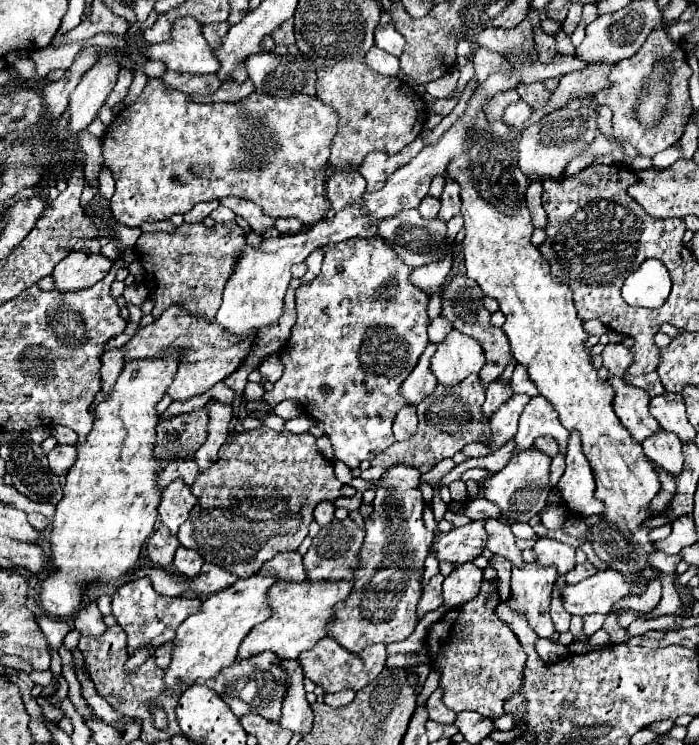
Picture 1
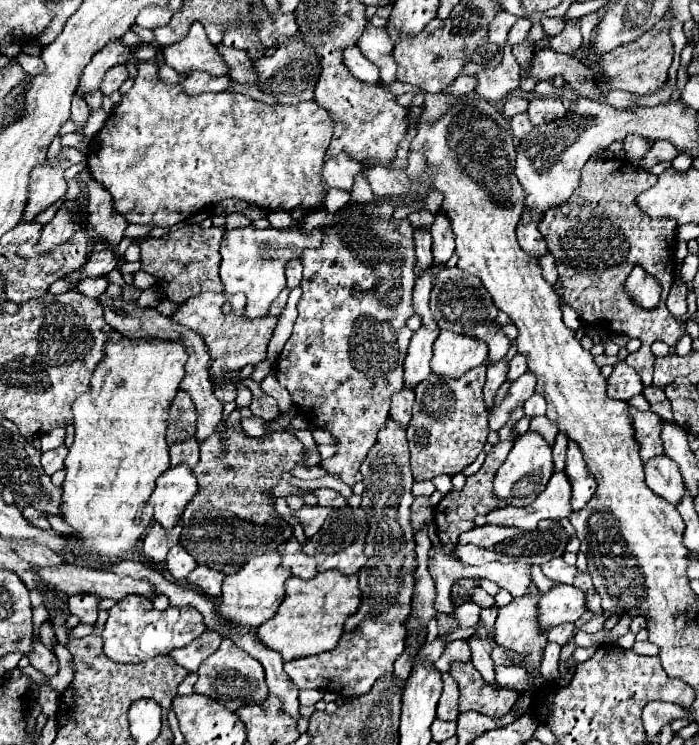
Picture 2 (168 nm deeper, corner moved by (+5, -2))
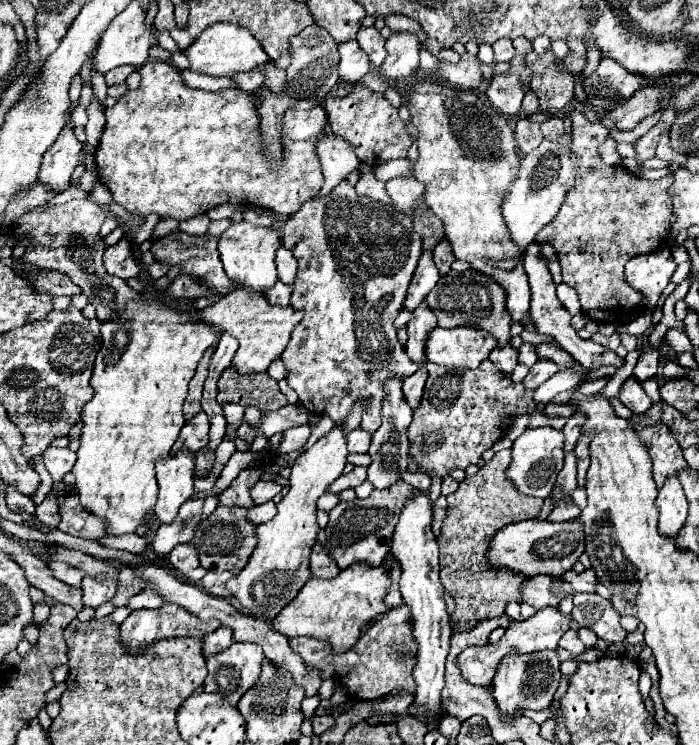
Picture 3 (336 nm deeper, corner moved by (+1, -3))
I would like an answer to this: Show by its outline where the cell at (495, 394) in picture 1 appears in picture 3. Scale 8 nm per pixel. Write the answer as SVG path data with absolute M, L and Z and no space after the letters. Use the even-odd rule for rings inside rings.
M498 346L490 352L490 362L504 374L512 374L518 364L518 350L512 346Z

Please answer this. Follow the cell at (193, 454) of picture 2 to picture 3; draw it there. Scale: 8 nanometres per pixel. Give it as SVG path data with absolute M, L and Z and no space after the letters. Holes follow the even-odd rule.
M200 412L192 420L186 420L186 424L178 434L178 440L172 446L172 452L176 454L180 450L188 450L188 452L200 450L208 442L208 428L210 424L208 424L206 412Z

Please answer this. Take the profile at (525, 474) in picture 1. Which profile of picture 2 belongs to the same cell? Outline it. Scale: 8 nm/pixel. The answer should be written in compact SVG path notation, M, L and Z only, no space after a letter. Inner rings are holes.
M524 433L512 447L512 451L508 453L504 465L498 469L496 477L494 477L494 493L498 499L504 499L510 505L516 507L524 507L530 505L546 487L548 479L554 473L554 465L552 465L552 447L548 443L544 443L542 435L538 433Z

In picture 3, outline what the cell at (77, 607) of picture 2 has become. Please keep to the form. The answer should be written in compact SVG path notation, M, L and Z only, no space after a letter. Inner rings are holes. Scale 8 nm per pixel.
M84 576L82 580L82 604L88 608L96 610L104 602L108 602L114 596L114 592L114 584L98 584L96 580L90 580L90 576Z

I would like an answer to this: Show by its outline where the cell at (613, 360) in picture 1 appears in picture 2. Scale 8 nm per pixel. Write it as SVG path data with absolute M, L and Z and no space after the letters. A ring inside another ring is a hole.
M618 361L614 365L612 375L608 377L608 395L610 395L610 399L628 401L634 395L640 395L642 391L644 391L644 385L638 379L638 373L632 367L628 367L624 361Z

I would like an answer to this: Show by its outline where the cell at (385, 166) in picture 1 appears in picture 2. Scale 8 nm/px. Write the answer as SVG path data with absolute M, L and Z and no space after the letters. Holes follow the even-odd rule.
M374 165L364 169L370 187L376 195L402 195L410 191L410 179L404 169L388 169L384 165Z

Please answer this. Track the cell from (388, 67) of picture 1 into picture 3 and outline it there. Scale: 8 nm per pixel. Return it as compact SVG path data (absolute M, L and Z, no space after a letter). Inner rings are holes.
M356 40L340 44L338 48L340 52L340 78L346 82L358 82L366 72L372 70L370 60L366 56L366 52L362 52L362 48L358 46Z

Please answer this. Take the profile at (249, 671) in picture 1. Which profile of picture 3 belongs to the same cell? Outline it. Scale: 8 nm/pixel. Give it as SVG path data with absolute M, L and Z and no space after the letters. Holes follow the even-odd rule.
M234 642L224 652L206 658L208 676L204 680L204 692L216 692L232 706L260 680L262 672L262 648L258 644Z

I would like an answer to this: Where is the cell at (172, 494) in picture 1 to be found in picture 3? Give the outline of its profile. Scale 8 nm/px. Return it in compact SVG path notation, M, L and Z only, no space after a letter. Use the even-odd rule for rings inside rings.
M178 452L168 460L160 460L156 464L156 478L160 494L154 514L164 524L170 524L182 502L194 494L194 454Z

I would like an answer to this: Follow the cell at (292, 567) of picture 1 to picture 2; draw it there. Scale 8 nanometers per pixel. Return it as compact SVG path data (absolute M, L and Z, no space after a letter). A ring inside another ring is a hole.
M296 537L288 539L282 545L282 565L290 567L292 575L300 579L314 579L314 575L318 573L316 561L302 551L302 543L298 543Z

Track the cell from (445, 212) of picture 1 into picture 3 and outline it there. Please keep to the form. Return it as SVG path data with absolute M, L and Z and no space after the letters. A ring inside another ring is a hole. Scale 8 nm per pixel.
M442 238L436 244L436 248L432 250L432 254L434 254L434 262L436 262L438 270L440 270L440 276L444 276L446 272L450 272L450 264L454 262L454 254L452 254L450 242L446 238Z

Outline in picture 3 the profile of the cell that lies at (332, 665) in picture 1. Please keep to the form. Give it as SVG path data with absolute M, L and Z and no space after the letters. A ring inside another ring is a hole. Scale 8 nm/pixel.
M406 606L394 608L378 616L358 638L358 642L344 654L332 654L322 640L294 638L292 650L306 662L308 668L316 668L322 680L344 682L352 700L374 700L392 690L414 692L414 680L410 676L414 668L414 640L410 632L410 610Z

